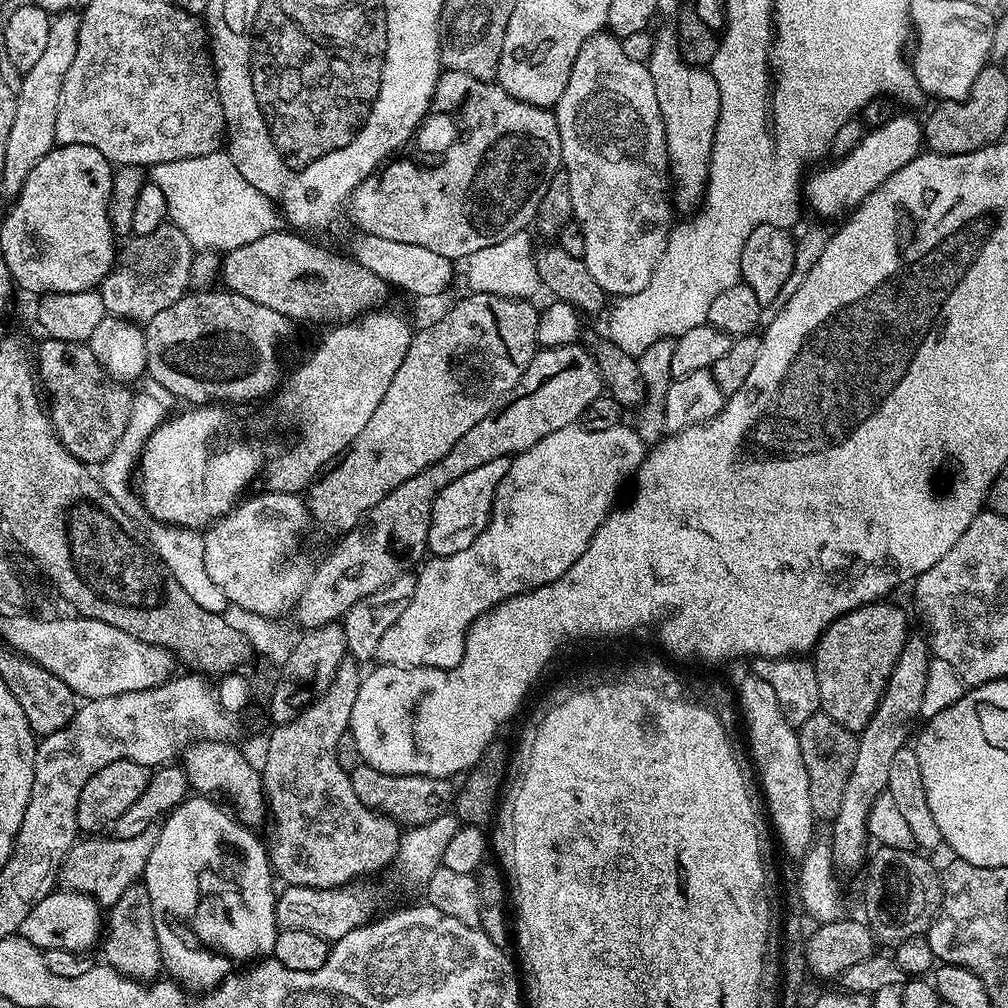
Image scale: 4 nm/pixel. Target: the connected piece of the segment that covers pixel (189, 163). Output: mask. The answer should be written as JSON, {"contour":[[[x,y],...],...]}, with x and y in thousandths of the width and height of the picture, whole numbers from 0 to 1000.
{"contour":[[[221,150],[152,163],[149,179],[165,196],[167,218],[185,232],[191,247],[221,252],[279,225],[280,214],[274,203],[236,173],[236,165]]]}

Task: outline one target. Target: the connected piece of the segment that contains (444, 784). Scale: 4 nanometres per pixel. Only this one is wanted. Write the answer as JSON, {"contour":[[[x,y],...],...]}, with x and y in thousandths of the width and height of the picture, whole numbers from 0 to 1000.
{"contour":[[[358,756],[351,765],[345,767],[345,771],[347,780],[351,780],[351,788],[355,788],[355,796],[405,821],[431,815],[431,812],[441,809],[450,798],[449,775],[439,770],[379,768],[379,764],[371,764],[371,760]]]}

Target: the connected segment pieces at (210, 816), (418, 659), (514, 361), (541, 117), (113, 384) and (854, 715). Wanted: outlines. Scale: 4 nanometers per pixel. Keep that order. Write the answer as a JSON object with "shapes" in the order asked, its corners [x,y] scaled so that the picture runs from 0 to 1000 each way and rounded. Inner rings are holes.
{"shapes":[[[[202,788],[188,789],[176,802],[171,803],[166,810],[162,811],[155,827],[153,844],[149,847],[149,855],[145,855],[145,863],[141,870],[141,876],[143,876],[145,883],[149,887],[149,893],[155,893],[151,906],[153,907],[153,923],[157,931],[162,959],[165,961],[166,967],[174,972],[176,976],[194,986],[201,986],[213,980],[214,977],[230,967],[232,962],[245,957],[247,954],[254,954],[259,950],[269,949],[276,924],[274,916],[274,891],[276,885],[273,880],[270,882],[272,866],[270,857],[266,854],[266,842],[263,834],[259,830],[257,833],[250,826],[253,824],[247,818],[238,816],[221,797],[218,797],[219,799],[213,798],[210,794],[213,793],[207,792]]],[[[574,420],[550,427],[550,431],[542,431],[542,435],[515,449],[508,456],[502,474],[494,478],[488,509],[478,530],[474,530],[462,546],[454,546],[454,550],[429,552],[416,561],[409,590],[405,592],[399,609],[395,609],[395,617],[379,629],[373,655],[396,663],[452,663],[460,652],[460,633],[464,623],[474,612],[507,591],[550,577],[562,569],[573,554],[577,554],[581,542],[585,542],[585,534],[589,534],[593,522],[599,520],[599,515],[612,499],[611,487],[630,473],[640,451],[639,436],[632,431],[630,424],[589,427]]],[[[474,290],[463,293],[458,295],[438,317],[423,322],[418,329],[416,326],[410,332],[407,343],[403,347],[403,355],[399,355],[399,363],[395,363],[387,383],[383,386],[383,392],[379,395],[379,399],[375,399],[370,413],[367,414],[367,419],[363,419],[363,424],[355,430],[355,435],[351,435],[351,438],[347,438],[345,445],[337,449],[332,459],[322,464],[305,485],[304,499],[307,513],[313,519],[314,516],[315,519],[321,520],[323,527],[333,528],[332,530],[346,528],[352,520],[360,516],[368,504],[375,502],[375,498],[379,498],[379,494],[383,494],[383,490],[387,490],[387,486],[391,486],[391,482],[399,482],[399,478],[403,478],[403,474],[411,474],[411,470],[423,466],[423,462],[427,462],[431,458],[435,458],[435,454],[438,454],[438,450],[443,450],[446,442],[450,442],[450,438],[454,438],[454,435],[458,435],[458,431],[463,431],[470,423],[474,423],[474,419],[478,419],[478,415],[482,415],[482,411],[495,405],[506,391],[506,387],[510,387],[510,383],[516,378],[518,371],[522,371],[522,363],[526,363],[526,359],[532,354],[534,348],[532,340],[532,324],[536,318],[534,306],[531,306],[528,303],[530,301],[523,297],[508,297],[494,292]]],[[[443,69],[437,72],[429,106],[413,128],[412,143],[413,159],[386,158],[352,187],[345,195],[343,214],[358,226],[361,234],[419,244],[449,260],[460,260],[474,248],[521,229],[523,222],[531,219],[546,177],[558,167],[558,137],[548,107],[518,101],[489,80]]],[[[51,335],[41,338],[40,350],[37,353],[35,350],[34,357],[38,362],[39,380],[43,388],[44,385],[48,388],[48,397],[52,400],[50,416],[56,434],[73,454],[85,462],[97,462],[109,446],[113,446],[121,427],[125,427],[132,390],[127,390],[126,380],[113,377],[104,369],[86,340],[62,339]]],[[[870,597],[856,599],[846,607],[833,611],[818,627],[813,630],[813,635],[808,644],[808,658],[812,669],[812,688],[813,700],[820,710],[827,712],[835,721],[842,722],[844,726],[853,727],[871,704],[871,696],[881,680],[883,669],[891,657],[891,649],[899,641],[903,624],[901,624],[901,611],[885,597]]]]}

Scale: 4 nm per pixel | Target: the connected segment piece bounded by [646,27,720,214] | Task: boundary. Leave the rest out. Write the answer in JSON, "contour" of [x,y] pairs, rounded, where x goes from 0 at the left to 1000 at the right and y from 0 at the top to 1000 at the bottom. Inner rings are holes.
{"contour":[[[666,27],[650,33],[647,53],[641,63],[645,77],[649,77],[649,93],[653,93],[653,109],[657,109],[659,118],[663,166],[669,184],[669,206],[672,211],[686,212],[695,205],[702,186],[702,162],[706,156],[708,129],[712,125],[714,108],[712,81],[708,81],[701,66],[679,59]]]}

